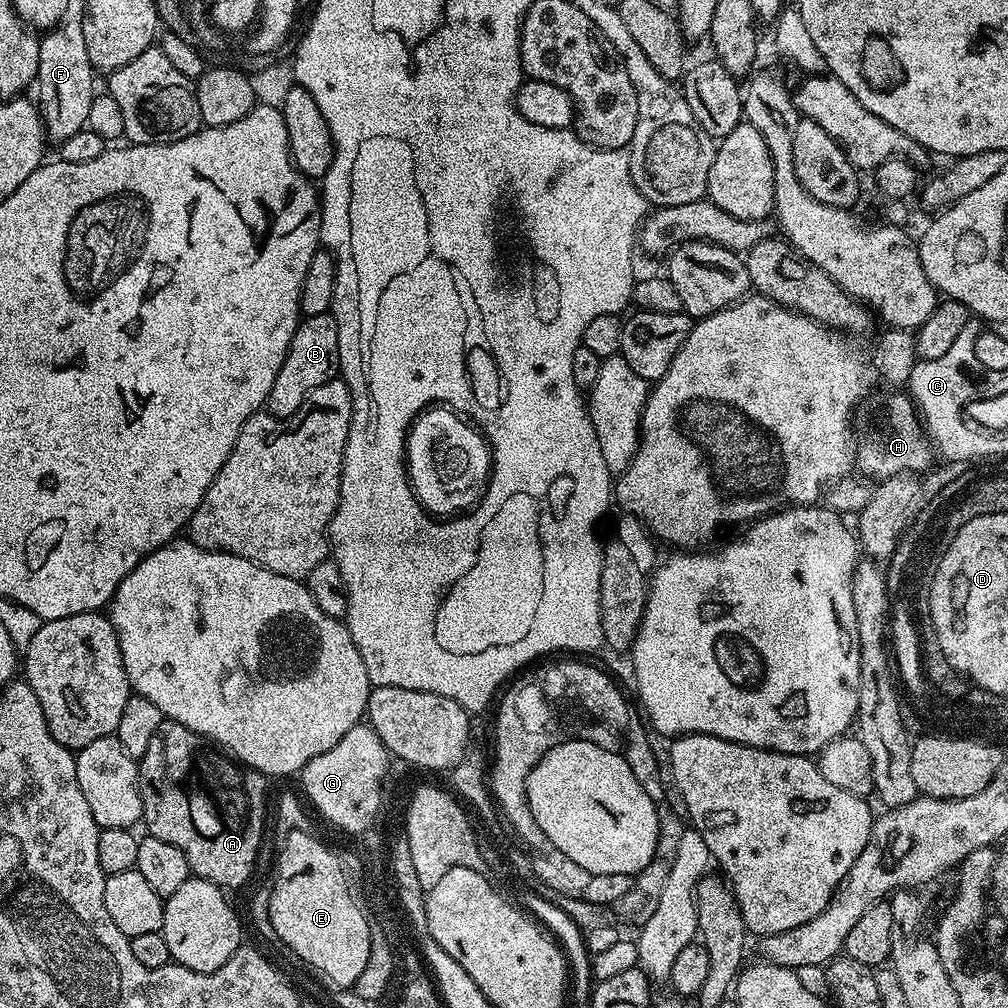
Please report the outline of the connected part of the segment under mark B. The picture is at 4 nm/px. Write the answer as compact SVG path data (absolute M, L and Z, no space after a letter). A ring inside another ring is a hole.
M331 311L317 316L304 316L290 342L286 362L282 362L278 378L274 378L274 386L268 395L267 411L280 420L296 415L310 390L318 390L318 386L337 379L339 372L338 322L333 318Z

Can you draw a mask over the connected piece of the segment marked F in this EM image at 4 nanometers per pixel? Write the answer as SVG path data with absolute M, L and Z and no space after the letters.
M65 19L40 36L34 92L40 95L38 107L45 137L53 142L70 138L70 134L78 134L78 130L88 127L90 102L98 94L97 77L90 62L90 53L86 50L84 25L79 19L72 19Z

